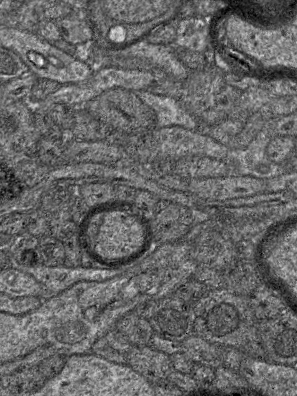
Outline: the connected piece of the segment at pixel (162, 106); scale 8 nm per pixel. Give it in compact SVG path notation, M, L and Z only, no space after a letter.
M144 90L130 91L134 91L136 96L155 112L156 128L167 126L181 126L190 130L201 128L200 121L189 113L177 98Z

